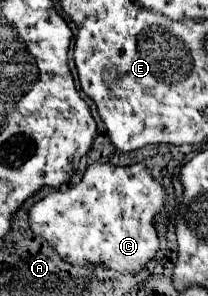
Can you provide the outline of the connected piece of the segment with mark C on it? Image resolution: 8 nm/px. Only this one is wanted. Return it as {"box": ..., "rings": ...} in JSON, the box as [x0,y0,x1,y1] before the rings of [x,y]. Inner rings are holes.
{"box":[30,163,166,273],"rings":[[[94,163],[70,191],[52,191],[34,203],[30,227],[50,241],[68,263],[102,263],[122,273],[138,273],[158,251],[154,217],[162,211],[164,203],[166,191],[144,163],[130,167]]]}

